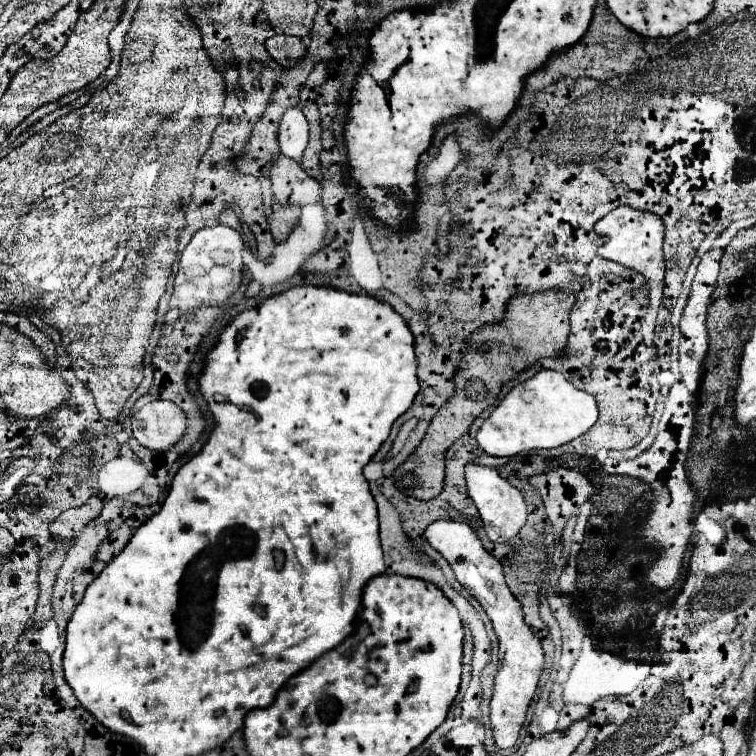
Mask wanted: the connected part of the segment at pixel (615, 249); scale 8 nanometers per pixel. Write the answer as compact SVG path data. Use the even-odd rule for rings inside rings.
M618 207L610 211L604 219L600 219L594 227L594 231L604 237L604 243L598 247L598 255L610 261L616 261L624 267L634 269L636 273L644 275L650 287L650 301L656 309L662 299L662 287L664 287L664 223L658 215L636 211L632 207Z

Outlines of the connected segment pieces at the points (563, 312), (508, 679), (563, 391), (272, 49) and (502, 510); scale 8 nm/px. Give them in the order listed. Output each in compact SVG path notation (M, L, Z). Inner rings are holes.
M546 291L536 295L520 295L508 303L506 317L498 325L484 325L476 331L470 343L468 355L462 357L460 369L454 377L456 393L454 397L438 411L432 419L428 433L416 451L394 471L396 487L414 499L434 499L444 489L444 455L450 445L460 439L474 419L490 405L494 405L502 385L514 379L518 373L530 369L536 361L544 357L560 357L566 353L566 341L570 333L570 309L576 297L560 291ZM482 347L488 347L488 353L482 353Z
M436 521L436 523L428 525L426 539L450 563L458 581L480 601L480 605L484 607L484 611L490 617L494 631L498 635L500 667L494 677L494 693L492 693L492 701L490 701L490 721L492 721L492 731L494 731L494 743L500 749L510 749L518 739L518 733L526 719L528 705L534 697L538 679L544 669L544 655L542 655L540 639L536 639L532 629L524 623L522 605L506 587L500 561L484 549L482 541L478 539L478 535L472 531L472 527L468 523Z
M544 369L538 375L534 375L530 381L526 381L522 389L514 389L504 397L504 401L490 413L490 417L480 427L480 431L476 433L476 439L478 439L478 445L488 455L512 457L530 449L554 449L554 447L566 445L574 441L576 437L584 435L596 423L596 419L598 419L598 407L596 407L594 395L574 387L562 373Z
M270 37L266 41L266 49L270 57L286 69L296 65L296 61L306 53L306 45L298 37Z
M476 463L466 465L466 481L468 481L470 499L474 501L474 505L480 511L488 539L494 543L510 541L522 529L522 525L526 523L526 515L528 515L522 493L514 485L510 485L506 479L502 479L496 469L482 467Z

